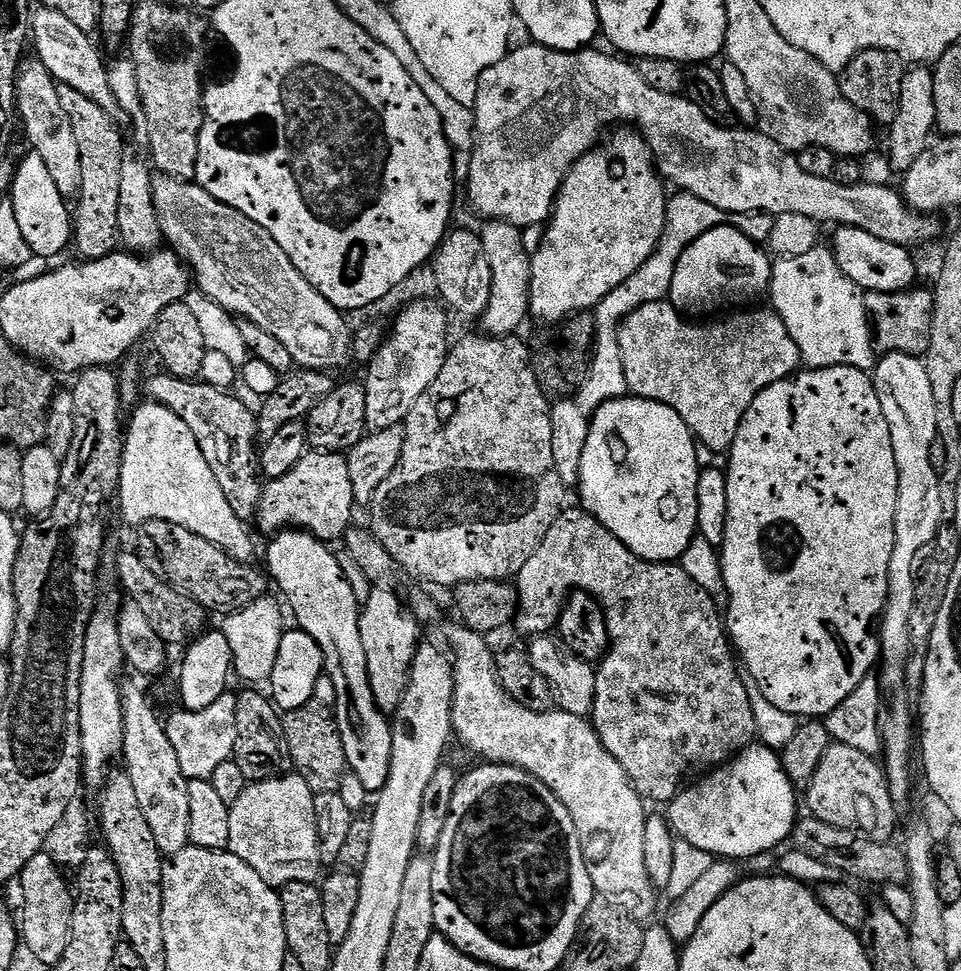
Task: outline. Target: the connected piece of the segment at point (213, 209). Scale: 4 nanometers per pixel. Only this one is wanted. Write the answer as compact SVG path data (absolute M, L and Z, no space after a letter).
M163 174L153 175L154 210L158 210L158 226L163 243L172 249L186 263L194 277L195 287L204 292L218 306L231 312L236 318L254 322L254 326L262 326L269 334L274 334L286 350L290 350L293 365L300 368L317 370L333 370L340 368L350 360L352 336L345 313L336 308L286 258L286 250L274 242L274 238L258 222L246 218L242 210L234 210L234 206L226 206L218 202L202 186L195 182L176 180Z

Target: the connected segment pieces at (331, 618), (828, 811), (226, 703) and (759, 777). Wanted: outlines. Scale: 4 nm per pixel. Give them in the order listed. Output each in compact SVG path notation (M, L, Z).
M285 530L275 533L268 544L269 577L280 587L279 595L292 607L296 615L295 627L299 631L310 634L314 642L318 642L318 650L324 655L324 671L334 682L336 691L336 725L342 734L342 750L346 750L348 772L366 786L370 794L379 794L382 786L386 786L386 778L390 770L390 754L392 753L392 725L389 717L374 702L374 690L370 690L370 678L366 670L366 649L362 646L360 633L361 601L357 600L354 590L350 590L350 582L342 574L340 556L332 553L325 541L311 536L307 530Z
M829 743L826 754L822 754L822 762L818 762L818 770L806 789L808 808L815 819L826 822L830 826L859 830L874 842L889 843L896 832L897 801L892 798L881 761L874 756L862 754L862 750L854 750L854 746Z
M226 691L216 702L211 703L204 710L193 712L177 710L172 717L167 717L164 729L178 753L178 762L182 766L182 774L187 780L211 780L214 770L222 766L222 762L234 757L234 746L238 742L238 718L236 717L236 696L231 691Z
M753 742L727 764L689 783L667 805L668 823L679 839L728 862L743 862L764 851L776 852L796 826L798 789L784 773L781 757Z

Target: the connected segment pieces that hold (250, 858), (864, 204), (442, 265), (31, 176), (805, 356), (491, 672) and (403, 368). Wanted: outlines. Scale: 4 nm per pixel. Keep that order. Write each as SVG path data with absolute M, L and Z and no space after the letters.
M295 774L272 776L269 780L254 780L242 790L238 802L230 805L230 842L227 851L233 852L262 882L277 890L290 882L306 882L316 884L322 876L320 862L320 835L318 834L318 818L314 814L316 793L306 786L302 777Z
M535 42L527 43L522 45L521 48L513 47L508 55L502 58L502 62L490 66L490 70L486 70L486 74L482 74L482 78L478 78L478 94L476 95L474 109L476 114L476 141L470 153L472 161L468 164L468 200L472 203L473 210L478 215L484 216L485 221L501 220L521 230L535 224L544 224L552 214L552 207L556 205L556 196L560 193L562 182L566 178L566 174L572 169L572 165L578 163L591 148L596 147L602 136L600 124L612 124L611 126L631 126L642 133L645 142L652 148L652 156L656 159L656 166L661 177L671 187L673 184L673 189L694 194L698 198L702 198L702 202L710 202L710 206L729 214L746 216L754 212L767 212L773 218L782 214L806 214L806 218L816 221L821 226L832 224L831 226L866 230L866 234L874 234L874 238L882 238L882 242L894 242L905 246L924 244L927 240L934 239L940 232L940 224L936 221L939 219L928 214L913 212L904 203L903 195L897 189L895 192L895 187L870 186L866 183L842 186L835 178L814 178L814 174L806 174L802 170L802 166L798 166L798 158L795 154L787 152L782 146L775 144L763 132L749 130L744 126L723 128L714 122L710 122L710 118L706 118L706 114L702 114L702 110L698 110L698 106L694 106L694 102L690 102L687 96L683 94L679 96L661 94L658 90L654 90L654 86L642 82L642 74L638 74L635 63L629 62L619 55L611 54L612 56L607 56L604 52L595 52L595 47L592 46L581 48L578 52L559 52Z
M464 228L458 229L457 232L456 229L449 231L436 250L436 255L430 264L431 268L432 276L436 279L436 288L440 291L439 299L453 313L456 311L460 316L483 317L490 302L492 271L490 260L486 258L486 250L475 231L467 232Z
M34 151L27 153L24 161L16 164L16 176L12 180L10 202L14 206L14 218L22 229L22 238L30 246L33 256L54 258L59 252L69 251L72 244L72 214L66 197L58 190L50 170L42 163L42 158Z
M818 246L798 258L780 258L772 265L770 285L771 307L780 315L790 338L798 342L801 361L809 369L850 366L871 373L878 363L878 353L874 347L868 312L864 309L864 292L838 266L831 247Z
M456 626L456 629L449 634L448 640L452 643L450 647L450 655L452 658L452 673L454 674L454 698L452 699L452 731L455 739L461 740L470 751L476 756L481 756L481 761L489 764L509 764L515 768L526 770L530 774L534 774L534 778L538 778L544 783L548 789L558 798L558 802L562 802L562 806L566 806L566 810L570 810L570 818L574 818L574 826L578 826L578 834L582 842L582 854L586 858L586 870L590 870L590 878L592 884L596 887L597 893L608 903L616 905L622 911L628 913L634 920L641 922L647 921L646 918L656 908L657 889L653 888L650 878L646 874L646 822L649 813L644 812L646 801L641 796L638 789L630 782L630 778L626 774L626 770L622 770L622 766L618 764L618 758L614 758L614 754L610 754L610 750L606 750L606 746L602 746L599 734L592 727L591 723L585 717L575 716L574 714L566 714L559 710L550 712L535 712L534 710L526 710L526 706L522 706L518 702L514 702L514 698L510 698L510 694L506 694L506 690L500 685L500 679L496 673L496 656L492 648L487 644L485 637L481 633L470 630L463 626Z
M416 300L413 304L406 305L401 310L400 317L393 322L392 332L390 328L385 335L384 344L366 365L368 377L363 377L362 380L366 390L366 422L373 432L403 424L414 402L418 402L418 398L426 394L430 382L434 382L434 378L442 374L442 366L450 347L449 313L443 303L433 300Z

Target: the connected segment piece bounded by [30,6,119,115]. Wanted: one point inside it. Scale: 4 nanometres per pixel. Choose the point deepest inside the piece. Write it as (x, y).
(70, 56)

